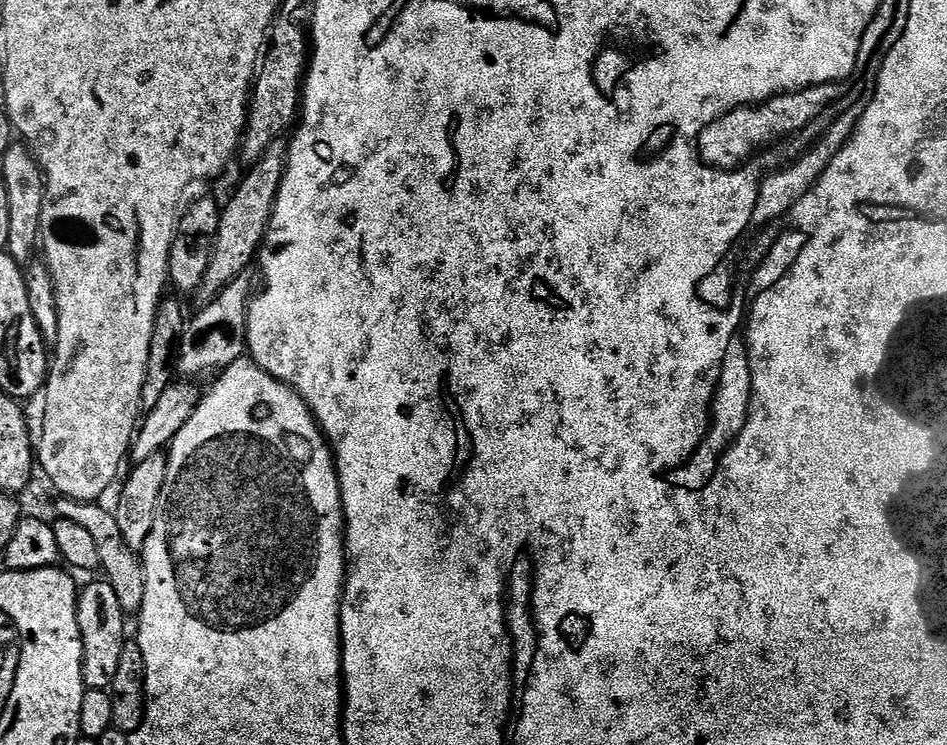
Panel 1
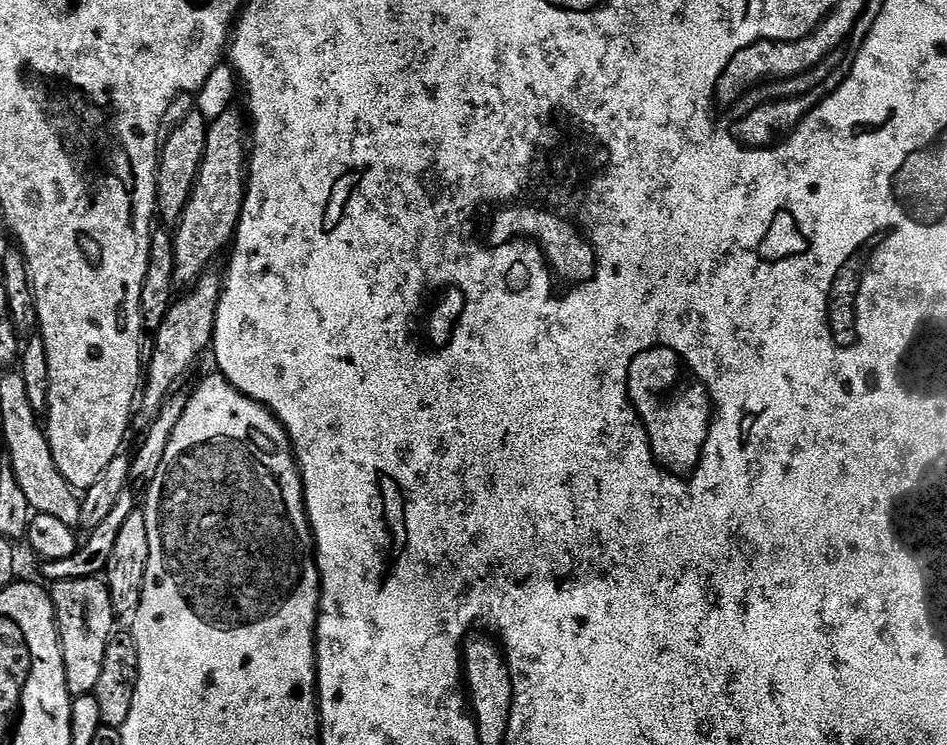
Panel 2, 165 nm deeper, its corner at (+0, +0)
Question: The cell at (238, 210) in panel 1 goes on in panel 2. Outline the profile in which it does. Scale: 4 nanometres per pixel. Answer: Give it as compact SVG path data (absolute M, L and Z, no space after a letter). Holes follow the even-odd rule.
M209 270L198 277L195 284L187 289L184 297L177 299L166 314L162 326L154 333L156 345L152 348L152 361L146 364L146 379L142 384L142 395L138 400L138 412L147 418L155 418L160 407L169 396L177 391L180 379L196 364L196 359L212 346L212 335L216 329L216 315L220 296L224 292L221 273Z

